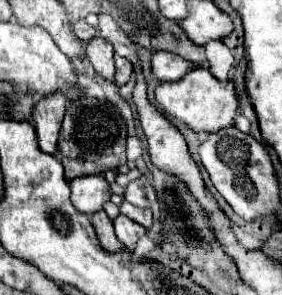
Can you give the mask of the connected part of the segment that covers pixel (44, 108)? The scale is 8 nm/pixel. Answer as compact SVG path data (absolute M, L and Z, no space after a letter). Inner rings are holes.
M52 93L42 97L40 101L36 101L34 111L32 111L32 119L34 119L34 129L38 133L38 141L40 141L40 149L54 155L56 153L56 141L58 141L58 133L60 133L60 123L66 111L66 103L68 97L64 93Z

